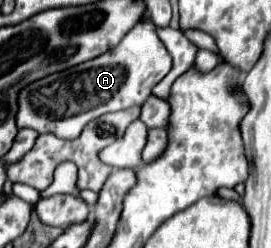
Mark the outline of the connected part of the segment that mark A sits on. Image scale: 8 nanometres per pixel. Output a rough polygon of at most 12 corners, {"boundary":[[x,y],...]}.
{"boundary":[[151,20],[21,90],[17,126],[77,138],[171,70]]}

